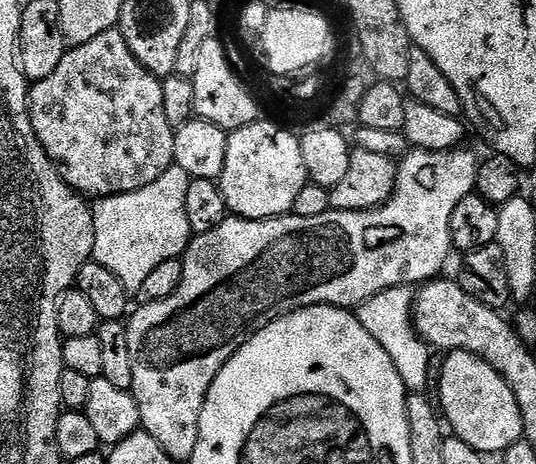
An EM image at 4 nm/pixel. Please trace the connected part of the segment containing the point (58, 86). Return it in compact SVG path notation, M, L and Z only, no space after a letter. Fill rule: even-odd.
M118 29L98 33L98 37L94 37L94 41L86 41L86 45L78 45L65 50L62 61L58 64L58 69L54 69L54 73L50 73L50 77L35 80L31 84L28 93L28 112L32 118L32 128L44 152L52 158L52 162L56 164L61 177L72 186L73 191L85 197L125 195L126 193L134 193L138 189L146 189L146 185L154 185L154 181L158 181L158 177L162 177L162 173L169 171L176 162L174 157L176 133L170 125L170 121L166 121L166 108L162 105L162 82L158 76L150 73L150 69L141 65L138 57L134 57L126 37Z

